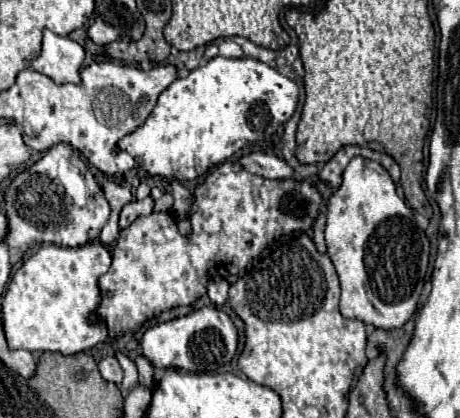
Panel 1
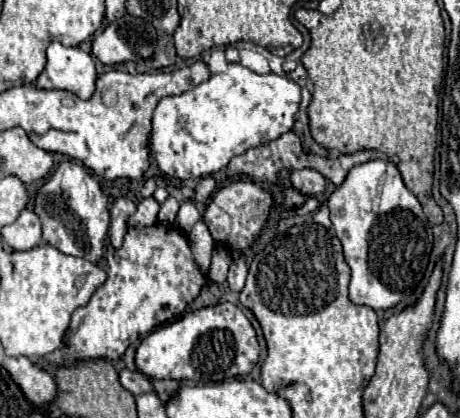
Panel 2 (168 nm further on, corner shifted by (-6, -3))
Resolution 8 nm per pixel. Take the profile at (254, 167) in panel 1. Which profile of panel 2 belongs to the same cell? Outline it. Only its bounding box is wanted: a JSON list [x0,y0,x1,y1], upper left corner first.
[288,169,326,195]

